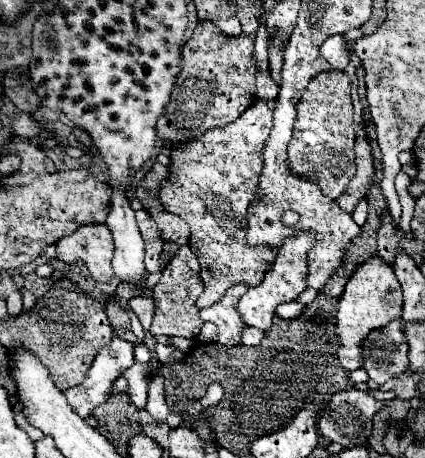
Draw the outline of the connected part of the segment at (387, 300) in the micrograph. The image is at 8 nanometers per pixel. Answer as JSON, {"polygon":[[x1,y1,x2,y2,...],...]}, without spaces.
{"polygon":[[379,256,367,260,363,266,355,270,355,274,345,286,345,292,339,300,339,312,337,312,337,334,341,338,339,362,345,370,361,368,363,340,371,330,385,328,391,320,397,320,401,316,401,304,403,304,403,298,401,298,399,280,395,278,393,268,389,268]]}

